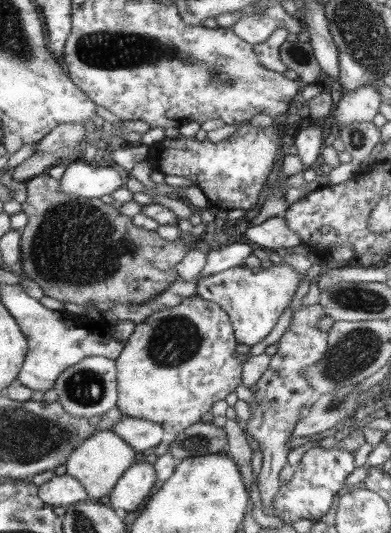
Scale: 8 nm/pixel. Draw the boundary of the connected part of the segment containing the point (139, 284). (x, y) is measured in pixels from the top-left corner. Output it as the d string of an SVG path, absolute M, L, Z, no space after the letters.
M43 173L42 175L36 176L25 182L25 185L28 188L28 190L26 190L28 197L26 201L21 204L21 210L28 215L29 220L28 224L21 230L21 275L37 282L44 291L44 296L51 296L62 303L72 302L84 307L96 306L98 310L107 311L109 308L115 307L118 304L133 304L136 306L137 304L154 299L156 295L160 295L160 293L164 293L164 291L168 290L168 287L172 286L172 283L178 279L178 274L176 274L174 266L182 261L186 252L190 251L190 244L192 244L192 242L186 244L184 238L166 242L166 239L162 240L162 238L156 234L156 231L144 230L144 228L134 226L134 224L132 224L132 217L120 214L114 206L104 204L100 198L68 196L61 190L61 182L51 178L48 174Z

